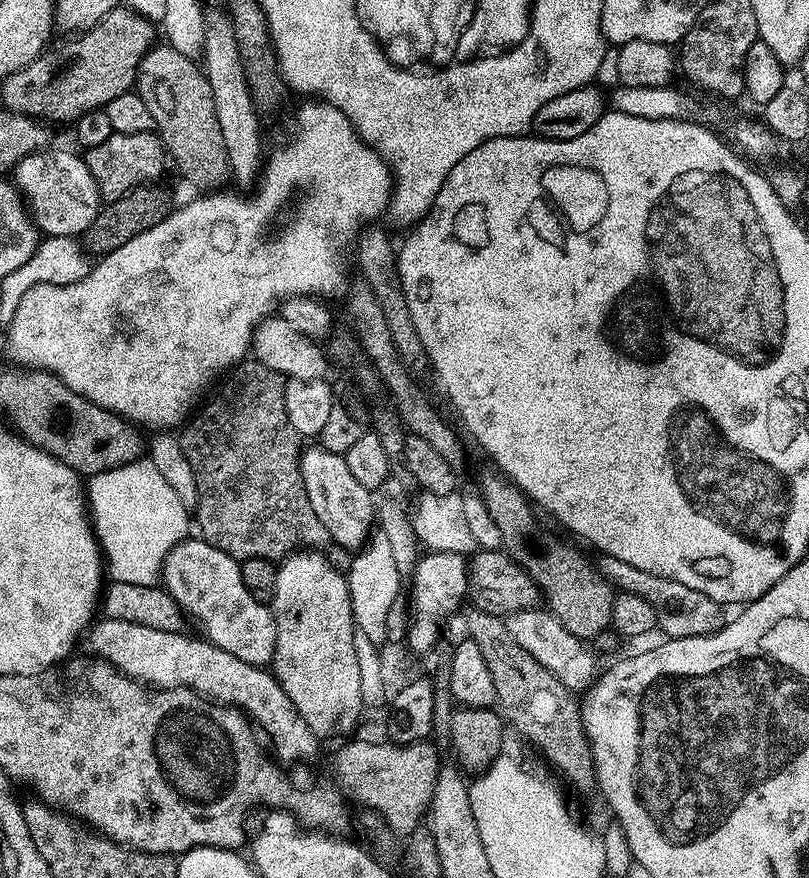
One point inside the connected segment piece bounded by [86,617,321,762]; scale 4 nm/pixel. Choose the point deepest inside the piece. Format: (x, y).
(159, 659)

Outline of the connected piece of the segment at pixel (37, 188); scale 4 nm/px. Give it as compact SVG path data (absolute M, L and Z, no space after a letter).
M31 152L17 162L14 183L32 217L45 237L76 238L92 225L102 207L100 192L81 155L72 152Z

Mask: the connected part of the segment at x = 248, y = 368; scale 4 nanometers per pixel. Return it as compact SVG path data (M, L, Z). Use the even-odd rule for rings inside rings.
M245 359L231 369L230 375L219 385L220 393L183 425L184 433L178 436L182 454L186 455L195 476L194 520L198 522L199 537L238 561L260 557L278 562L297 550L318 550L331 543L329 531L314 513L302 482L302 440L286 415L286 384L284 376L261 360Z

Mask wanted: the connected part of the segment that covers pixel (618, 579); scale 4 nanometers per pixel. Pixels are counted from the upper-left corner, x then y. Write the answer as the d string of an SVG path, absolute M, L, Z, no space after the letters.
M603 555L600 560L597 563L597 571L603 574L610 584L617 586L619 591L638 594L654 606L657 629L661 633L664 632L663 635L667 639L708 636L724 626L726 616L722 614L723 607L701 591L683 586L673 579L662 578L661 575L650 574L649 571L640 570L613 556Z

